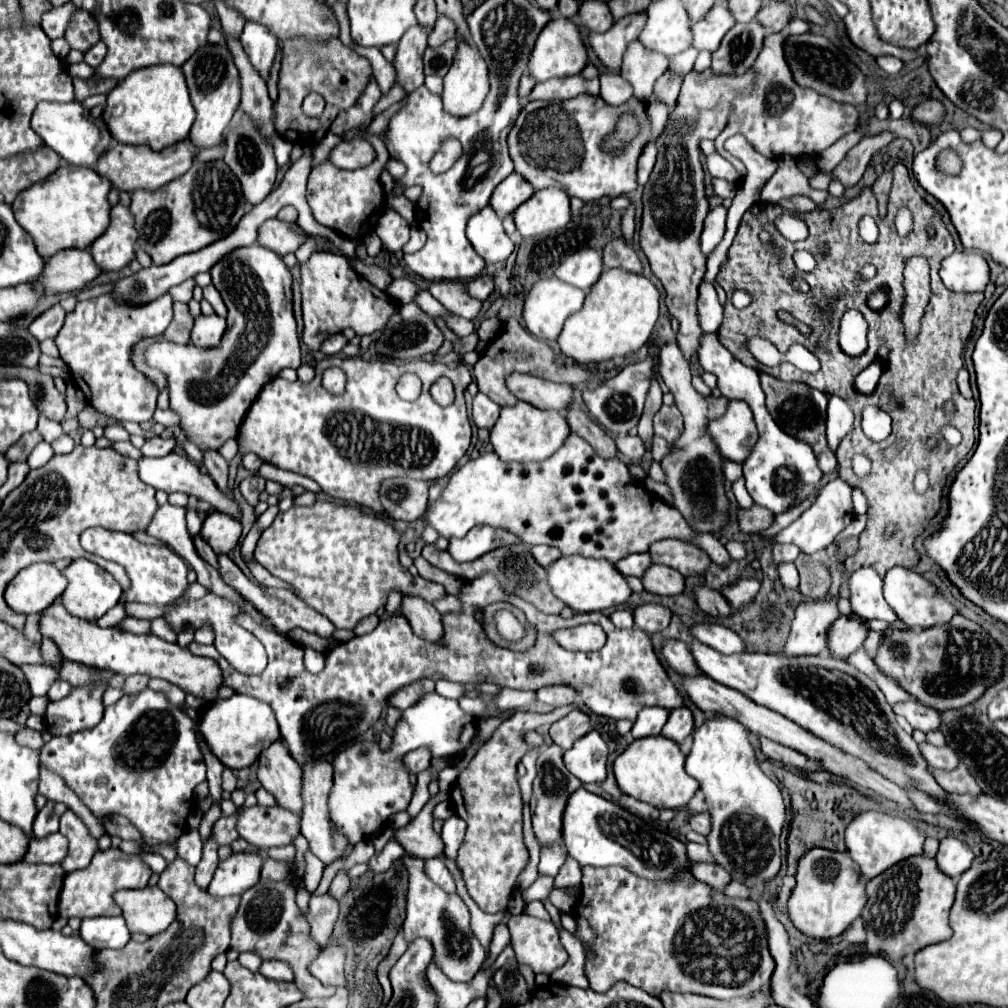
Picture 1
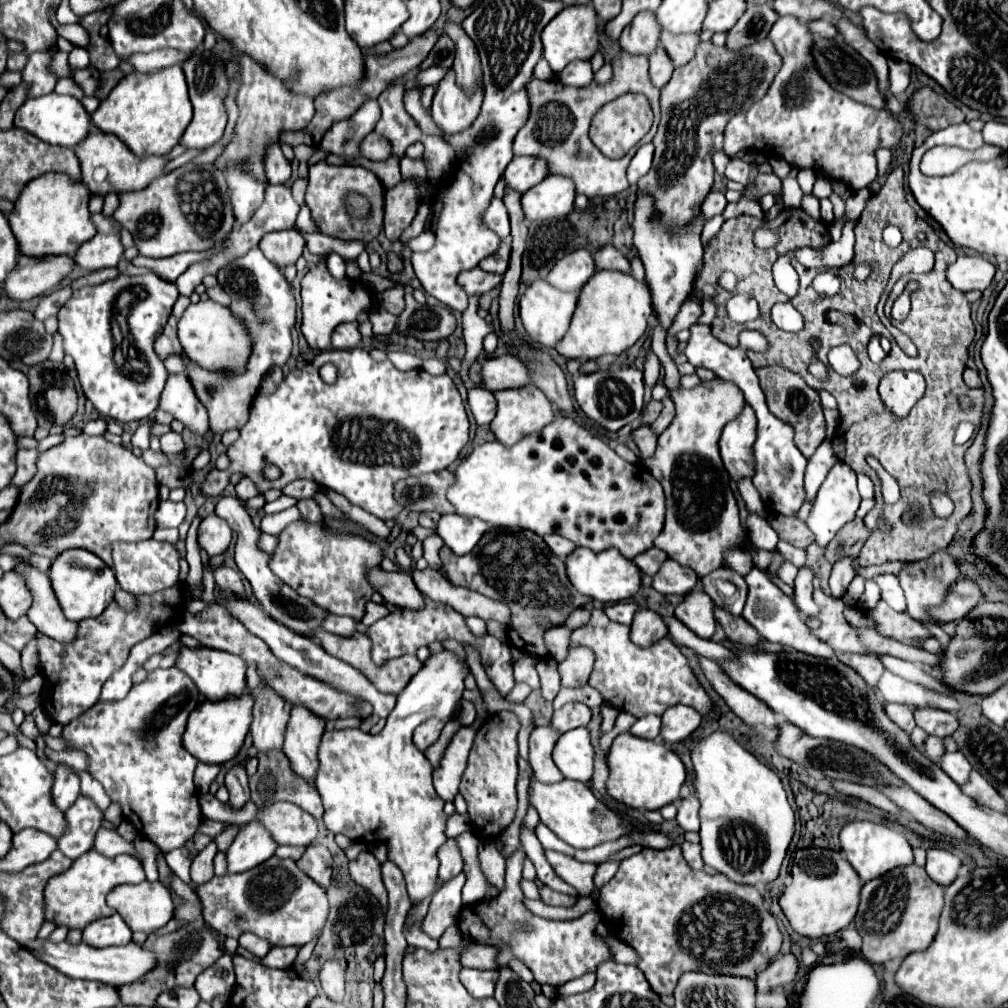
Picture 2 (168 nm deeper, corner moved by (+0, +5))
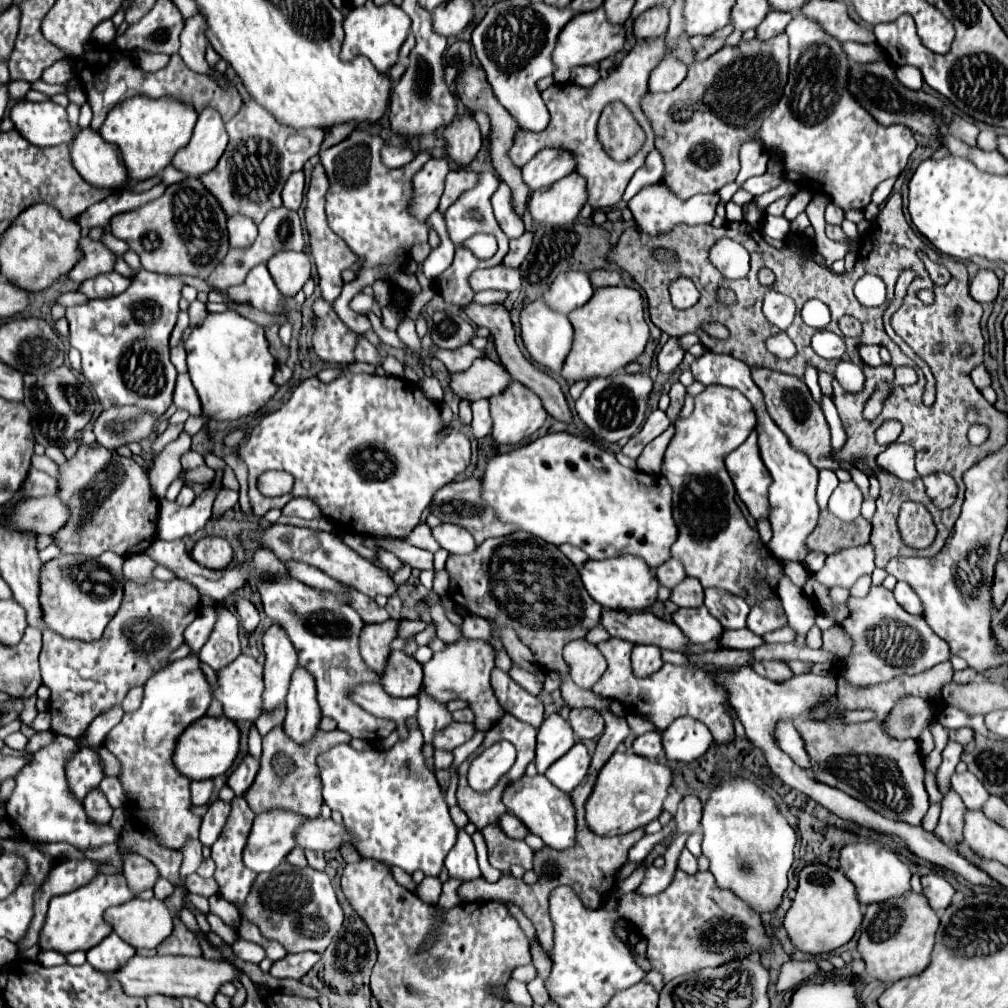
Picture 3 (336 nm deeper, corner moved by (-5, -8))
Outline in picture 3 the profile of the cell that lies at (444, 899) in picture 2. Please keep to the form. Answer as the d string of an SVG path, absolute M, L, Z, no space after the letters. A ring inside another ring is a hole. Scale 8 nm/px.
M487 824L481 830L487 850L489 850L489 862L497 870L509 870L513 864L531 870L533 866L533 850L523 842L509 838L497 824Z

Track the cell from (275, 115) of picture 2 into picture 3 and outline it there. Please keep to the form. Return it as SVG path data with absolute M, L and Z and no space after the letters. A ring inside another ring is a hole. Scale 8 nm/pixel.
M251 98L243 104L239 114L225 124L225 130L229 134L225 154L219 164L199 180L217 198L221 208L225 208L227 218L241 212L255 220L255 224L259 224L269 210L281 206L281 190L285 180L295 170L301 170L303 164L319 152L325 138L325 132L319 128L295 130L279 124Z

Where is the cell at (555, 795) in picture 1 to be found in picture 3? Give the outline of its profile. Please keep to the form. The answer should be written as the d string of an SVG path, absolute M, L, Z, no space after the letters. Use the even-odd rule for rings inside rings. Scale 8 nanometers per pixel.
M549 714L537 732L537 756L535 756L537 772L545 774L545 770L557 758L569 752L573 744L575 736L573 730L569 728L569 722L563 720L559 714Z

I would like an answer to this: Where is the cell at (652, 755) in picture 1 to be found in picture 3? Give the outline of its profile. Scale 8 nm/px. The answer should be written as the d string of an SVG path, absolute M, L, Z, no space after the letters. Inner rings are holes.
M615 752L597 776L597 784L593 786L593 792L587 800L585 820L589 828L601 836L621 836L639 826L647 826L651 820L659 818L669 786L669 766L663 766L657 760L647 760L637 754Z

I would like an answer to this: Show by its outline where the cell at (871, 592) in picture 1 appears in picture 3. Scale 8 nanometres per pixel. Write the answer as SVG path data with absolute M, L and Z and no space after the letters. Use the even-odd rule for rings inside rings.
M897 582L897 586L895 586L893 592L895 592L897 602L899 602L907 612L911 612L911 614L921 614L921 600L919 600L919 596L913 592L913 588L909 588L909 584Z

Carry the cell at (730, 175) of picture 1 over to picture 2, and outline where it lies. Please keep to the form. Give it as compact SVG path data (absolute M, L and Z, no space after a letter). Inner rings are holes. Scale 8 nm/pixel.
M736 157L730 159L730 163L726 165L726 171L724 171L724 175L730 181L738 181L742 185L748 183L748 173L750 173L750 165L746 161L742 161L742 159L736 159Z

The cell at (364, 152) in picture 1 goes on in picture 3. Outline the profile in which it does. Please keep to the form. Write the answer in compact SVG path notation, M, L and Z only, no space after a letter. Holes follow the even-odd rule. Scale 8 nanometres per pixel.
M383 146L381 160L387 168L401 168L409 164L415 158L415 152L409 148L397 148L397 146Z

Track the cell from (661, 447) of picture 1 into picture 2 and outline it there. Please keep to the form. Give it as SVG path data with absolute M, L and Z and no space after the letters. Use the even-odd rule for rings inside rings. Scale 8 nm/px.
M666 397L662 403L664 403L664 409L662 409L660 417L650 425L656 435L660 435L664 429L668 429L668 425L670 425L672 419L674 419L674 403L670 401L670 397Z

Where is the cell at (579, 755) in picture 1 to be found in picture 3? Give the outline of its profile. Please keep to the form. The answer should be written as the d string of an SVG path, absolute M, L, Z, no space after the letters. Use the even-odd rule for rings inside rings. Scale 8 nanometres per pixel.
M577 742L565 756L561 756L561 760L549 766L549 772L545 772L545 776L563 792L571 792L577 784L583 782L589 762L591 756L587 748L581 742Z

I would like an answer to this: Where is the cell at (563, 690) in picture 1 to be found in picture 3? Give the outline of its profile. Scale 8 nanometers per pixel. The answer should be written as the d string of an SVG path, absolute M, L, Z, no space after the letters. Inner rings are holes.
M585 638L569 642L565 646L563 658L571 668L571 676L575 684L581 688L593 688L593 684L607 670L607 662L601 650L595 644L587 642Z

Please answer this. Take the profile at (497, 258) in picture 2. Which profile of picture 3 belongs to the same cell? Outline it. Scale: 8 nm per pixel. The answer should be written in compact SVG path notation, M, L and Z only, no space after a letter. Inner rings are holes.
M525 230L517 240L511 240L511 248L509 248L509 254L505 256L503 264L511 266L511 268L519 268L531 248L531 242L533 242L533 232L529 232L529 230Z

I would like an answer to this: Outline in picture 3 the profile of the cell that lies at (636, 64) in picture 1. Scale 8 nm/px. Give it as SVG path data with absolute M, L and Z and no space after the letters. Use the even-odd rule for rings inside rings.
M651 8L643 16L635 20L633 32L637 38L655 38L667 32L669 24L669 10L667 8Z

